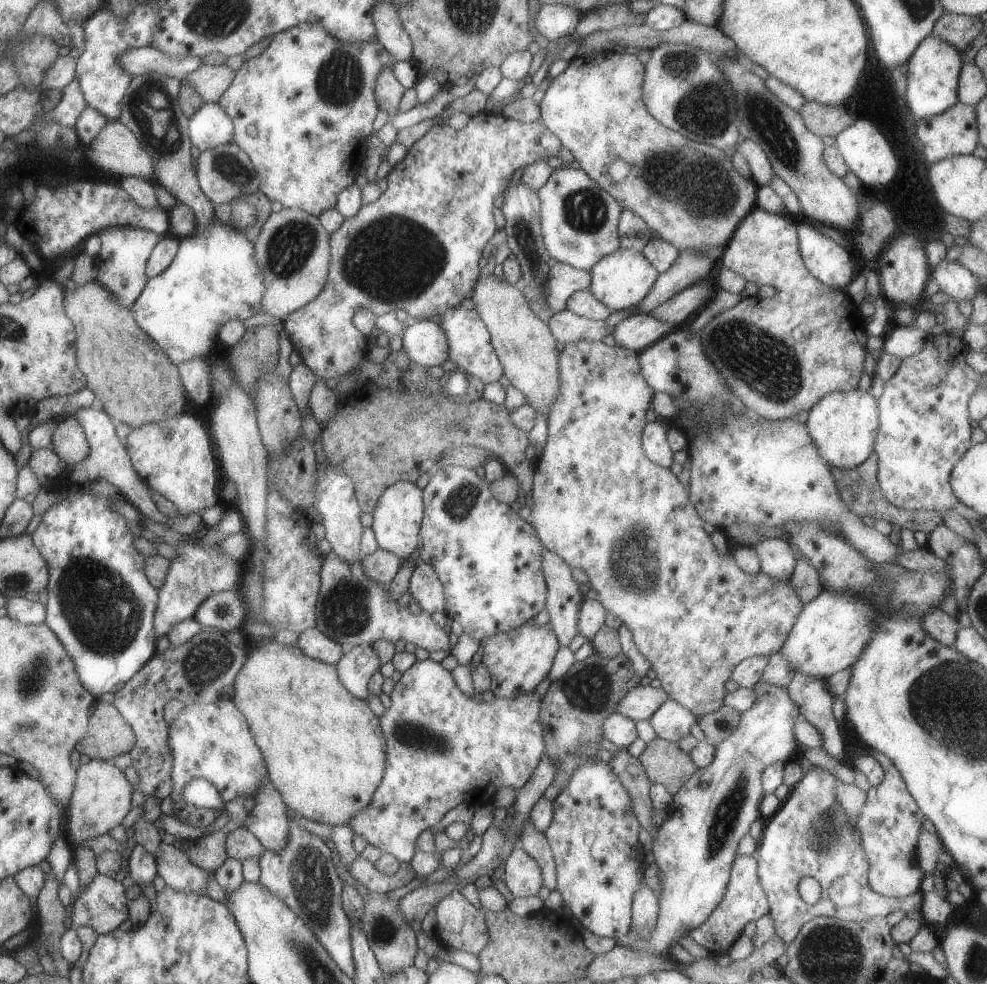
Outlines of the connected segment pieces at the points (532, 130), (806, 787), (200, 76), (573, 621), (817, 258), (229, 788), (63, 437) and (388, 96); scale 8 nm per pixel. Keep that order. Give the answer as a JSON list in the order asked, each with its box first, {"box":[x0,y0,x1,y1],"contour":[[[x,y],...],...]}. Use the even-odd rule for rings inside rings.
[{"box":[283,111,562,378],"contour":[[[481,111],[480,113],[476,113],[473,116],[470,116],[469,121],[465,125],[465,127],[461,128],[461,130],[454,130],[453,128],[449,127],[447,123],[436,123],[435,125],[432,125],[429,127],[429,130],[407,150],[406,155],[403,157],[403,160],[399,161],[399,164],[396,164],[395,166],[391,167],[391,170],[386,175],[386,190],[380,194],[380,196],[372,203],[368,203],[367,205],[363,205],[359,210],[355,213],[355,216],[351,216],[351,218],[345,218],[343,219],[343,222],[339,225],[339,228],[336,228],[335,232],[332,232],[329,235],[329,246],[331,248],[331,256],[329,257],[329,268],[328,273],[326,276],[325,284],[323,284],[323,288],[321,288],[321,292],[309,304],[305,304],[305,306],[302,306],[299,308],[299,310],[295,310],[295,312],[291,312],[291,314],[287,315],[284,318],[283,323],[283,329],[285,332],[287,332],[287,336],[289,336],[289,340],[292,344],[293,348],[293,357],[295,360],[302,361],[307,368],[314,374],[314,376],[317,376],[318,378],[339,378],[342,375],[345,375],[346,373],[351,372],[351,370],[355,370],[357,367],[357,364],[361,362],[362,359],[366,359],[366,354],[369,348],[369,340],[364,336],[364,334],[361,334],[359,332],[358,328],[355,328],[355,325],[353,324],[353,321],[351,318],[353,318],[353,314],[359,310],[359,308],[365,308],[365,310],[369,310],[369,312],[372,312],[375,316],[377,315],[383,315],[384,313],[388,312],[395,312],[396,310],[404,310],[407,314],[407,316],[411,316],[411,318],[414,318],[417,321],[422,321],[425,318],[436,316],[443,314],[445,310],[449,310],[449,308],[457,308],[461,302],[461,300],[465,298],[471,298],[473,296],[473,286],[475,286],[475,282],[479,280],[480,277],[480,268],[477,267],[477,260],[481,258],[481,250],[483,250],[483,246],[485,246],[485,243],[488,242],[492,237],[493,234],[495,234],[495,230],[497,229],[497,225],[495,224],[495,220],[493,220],[493,198],[497,196],[497,194],[503,194],[505,192],[505,188],[507,188],[507,182],[509,182],[509,178],[511,178],[511,174],[517,170],[517,168],[521,168],[521,166],[525,166],[537,161],[542,161],[544,158],[548,158],[551,156],[557,156],[557,150],[562,147],[561,142],[559,142],[559,139],[554,135],[551,134],[551,131],[543,124],[543,121],[541,119],[536,120],[532,123],[522,123],[516,120],[508,119],[506,116],[503,116],[501,114],[494,114],[491,112],[485,112]]]},{"box":[757,766,923,945],"contour":[[[811,766],[794,787],[789,788],[786,798],[782,801],[779,810],[763,828],[759,836],[757,854],[757,876],[763,888],[768,906],[768,913],[774,922],[774,932],[787,945],[797,936],[799,928],[817,916],[839,918],[847,921],[866,921],[873,918],[883,918],[893,911],[907,913],[912,910],[921,910],[923,904],[922,891],[917,890],[909,896],[886,897],[873,892],[867,880],[867,858],[861,848],[860,837],[857,835],[856,826],[851,826],[845,810],[837,802],[833,790],[841,781],[828,771],[817,766]],[[803,877],[811,877],[819,882],[821,894],[815,904],[808,905],[801,900],[797,892],[797,882]]]},{"box":[180,65,234,103],"contour":[[[201,65],[189,72],[180,84],[191,86],[203,103],[216,103],[229,88],[234,72],[226,65]]]},{"box":[541,548,584,646],"contour":[[[543,548],[541,552],[541,572],[546,584],[545,610],[549,615],[549,628],[553,630],[558,646],[569,646],[578,634],[577,614],[584,596],[579,593],[579,585],[571,578],[572,567],[554,552]]]},{"box":[795,222,855,288],"contour":[[[800,222],[795,225],[797,244],[803,264],[811,276],[829,288],[845,288],[854,280],[855,262],[845,248],[826,238],[815,229],[817,222]]]},{"box":[167,700,266,830],"contour":[[[217,700],[207,704],[187,703],[173,722],[168,724],[167,746],[173,758],[173,788],[168,796],[171,796],[177,818],[197,830],[209,828],[222,811],[185,804],[181,798],[181,790],[189,780],[204,778],[217,789],[224,803],[233,800],[235,796],[253,797],[259,788],[259,782],[265,780],[266,766],[261,751],[249,732],[247,720],[231,700]]]},{"box":[51,416,88,467],"contour":[[[72,416],[55,424],[51,434],[51,449],[66,467],[80,463],[88,455],[85,433]]]},{"box":[373,66,404,118],"contour":[[[385,66],[379,70],[379,76],[375,78],[373,92],[379,110],[384,111],[390,118],[397,114],[404,88],[393,76],[392,68]]]}]

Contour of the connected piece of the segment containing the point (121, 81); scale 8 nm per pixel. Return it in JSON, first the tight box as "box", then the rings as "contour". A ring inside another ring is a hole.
{"box":[75,2,159,120],"contour":[[[137,2],[121,20],[103,6],[83,22],[84,47],[76,61],[75,77],[87,106],[103,114],[107,120],[118,120],[121,98],[132,78],[117,64],[117,58],[131,48],[149,46],[149,42],[153,40],[159,6],[158,2]]]}

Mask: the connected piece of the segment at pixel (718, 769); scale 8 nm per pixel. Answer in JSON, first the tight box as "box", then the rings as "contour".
{"box":[617,681,800,956],"contour":[[[759,681],[752,688],[755,692],[755,702],[751,708],[741,711],[739,724],[733,730],[733,734],[729,734],[725,740],[714,746],[713,760],[705,768],[698,769],[688,777],[673,795],[673,800],[667,809],[669,818],[659,825],[657,836],[655,840],[652,840],[650,848],[654,864],[659,872],[659,882],[655,890],[655,893],[658,892],[659,902],[657,922],[647,938],[639,938],[628,932],[623,938],[617,940],[617,944],[629,950],[657,954],[657,956],[668,954],[671,944],[679,942],[681,936],[697,928],[711,914],[711,910],[723,898],[731,865],[737,855],[739,840],[747,834],[749,824],[760,817],[758,806],[765,795],[760,783],[763,770],[775,762],[781,762],[784,765],[797,752],[798,742],[793,736],[793,720],[800,714],[797,706],[789,700],[786,689]]]}

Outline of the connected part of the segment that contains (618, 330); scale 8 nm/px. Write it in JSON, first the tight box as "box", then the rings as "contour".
{"box":[610,313,674,353],"contour":[[[637,313],[621,320],[613,328],[610,336],[617,346],[638,353],[671,332],[674,324],[659,322],[648,314]]]}

